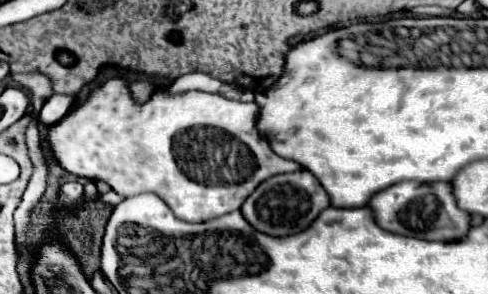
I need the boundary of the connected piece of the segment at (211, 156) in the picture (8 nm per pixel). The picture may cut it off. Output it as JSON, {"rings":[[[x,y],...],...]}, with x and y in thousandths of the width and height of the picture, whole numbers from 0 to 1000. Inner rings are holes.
{"rings":[[[225,265],[209,299],[197,299],[152,381],[107,422],[98,435],[94,476],[135,585],[160,605],[213,612],[254,673],[291,653],[316,653],[340,680],[361,741],[381,755],[422,755],[488,714],[533,619],[566,592],[619,578],[611,551],[586,544],[553,503],[549,469],[525,435],[529,401],[533,361],[525,347],[484,347],[426,313],[348,327],[340,306],[324,306],[299,354],[279,361],[266,333],[258,279],[250,265]]]}

